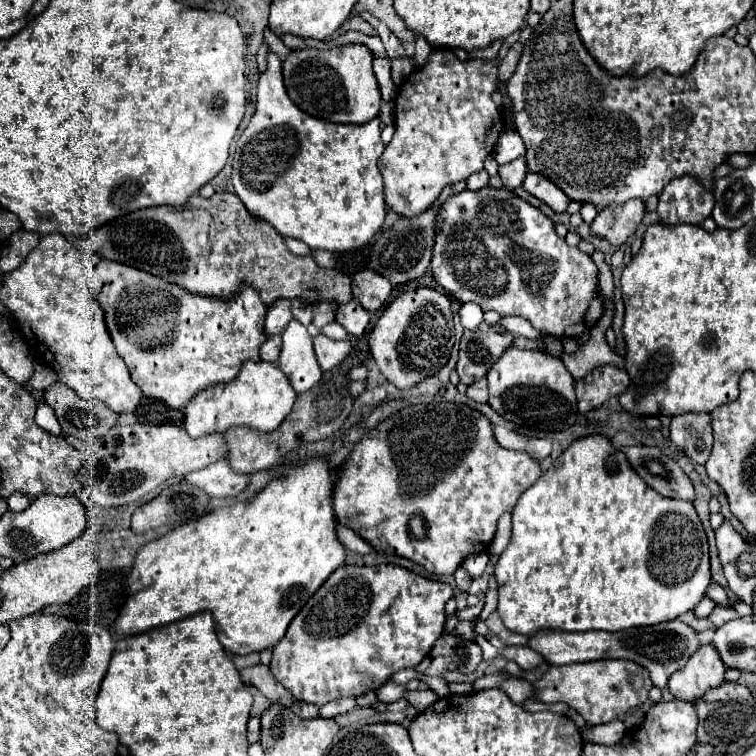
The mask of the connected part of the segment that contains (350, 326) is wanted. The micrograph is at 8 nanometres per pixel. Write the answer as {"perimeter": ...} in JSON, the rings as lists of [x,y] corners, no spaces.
{"perimeter":[[[351,299],[347,305],[341,305],[337,309],[337,323],[341,323],[347,333],[351,333],[353,337],[361,337],[363,331],[367,329],[369,325],[369,313],[355,301]]]}

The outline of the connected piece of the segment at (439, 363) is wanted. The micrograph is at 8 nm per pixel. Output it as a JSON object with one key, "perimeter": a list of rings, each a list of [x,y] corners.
{"perimeter":[[[425,287],[407,291],[389,303],[369,333],[371,355],[379,365],[379,371],[399,389],[407,389],[421,379],[435,375],[447,363],[453,341],[455,327],[451,299]]]}

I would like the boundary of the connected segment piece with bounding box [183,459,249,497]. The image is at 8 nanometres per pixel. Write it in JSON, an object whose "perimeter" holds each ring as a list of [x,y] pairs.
{"perimeter":[[[221,459],[201,471],[193,471],[193,473],[183,475],[183,481],[199,487],[209,497],[231,497],[231,495],[237,495],[245,489],[245,485],[249,483],[249,475],[235,473],[227,465],[227,461]]]}

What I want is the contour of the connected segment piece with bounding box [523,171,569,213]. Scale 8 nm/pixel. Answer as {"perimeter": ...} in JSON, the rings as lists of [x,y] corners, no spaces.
{"perimeter":[[[527,173],[525,181],[523,181],[523,187],[525,191],[529,191],[531,195],[535,195],[537,199],[541,199],[543,203],[547,203],[553,211],[557,213],[563,213],[569,205],[567,197],[563,197],[563,193],[559,193],[557,185],[553,185],[551,181],[547,181],[547,177],[539,177],[537,173]]]}

